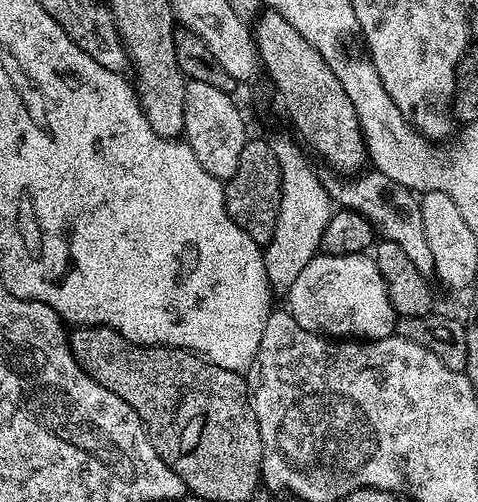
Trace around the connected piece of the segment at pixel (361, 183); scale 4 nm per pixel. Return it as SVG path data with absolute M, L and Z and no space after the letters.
M325 167L320 170L319 176L334 206L353 209L359 215L363 215L373 224L374 234L391 243L399 243L399 247L403 247L404 253L410 257L411 263L415 263L415 267L419 267L421 273L429 275L434 272L431 247L427 247L427 235L423 232L423 217L418 194L395 183L395 179L376 171L342 175Z

